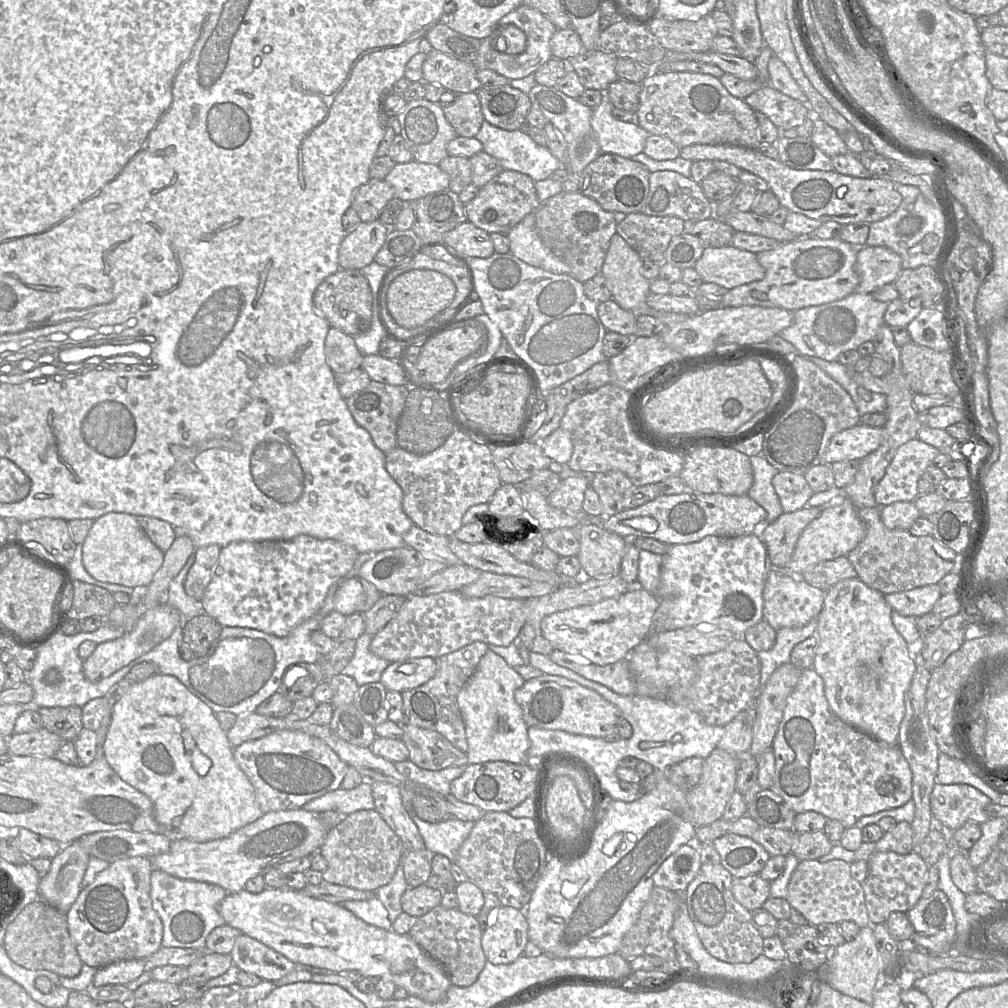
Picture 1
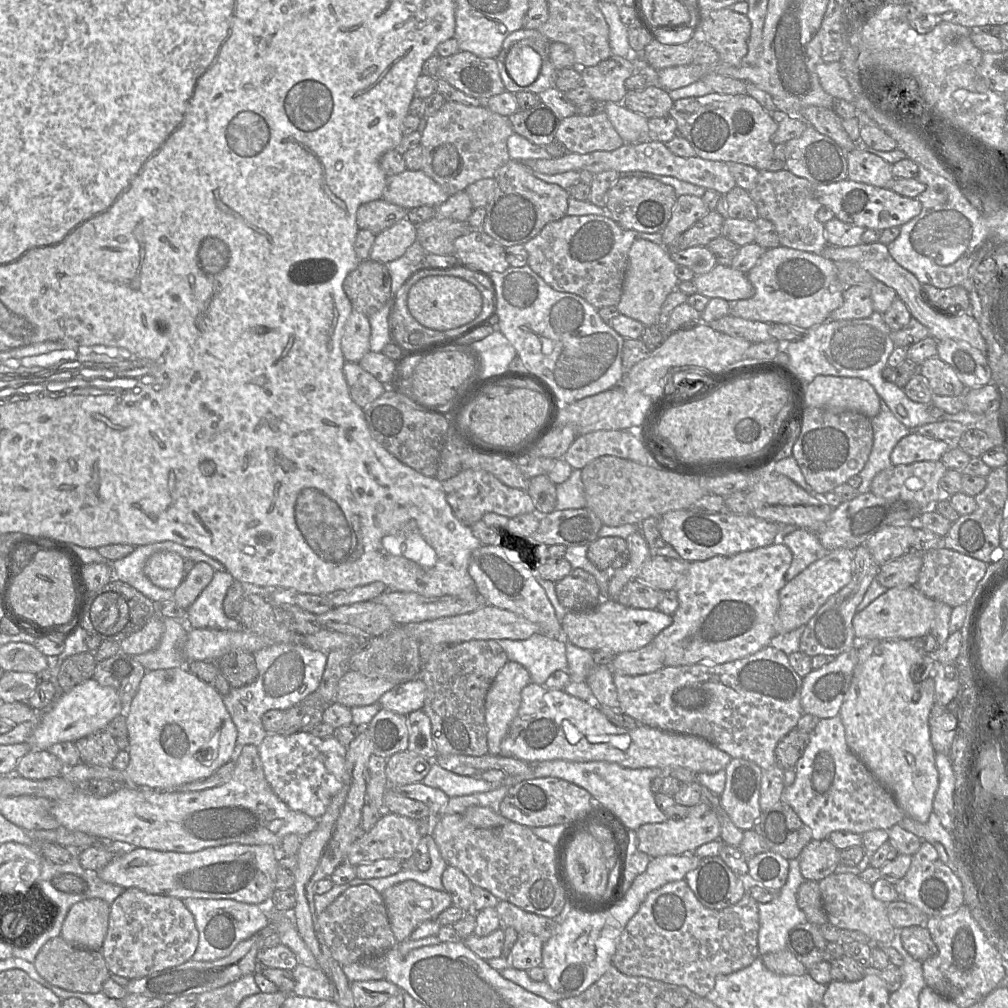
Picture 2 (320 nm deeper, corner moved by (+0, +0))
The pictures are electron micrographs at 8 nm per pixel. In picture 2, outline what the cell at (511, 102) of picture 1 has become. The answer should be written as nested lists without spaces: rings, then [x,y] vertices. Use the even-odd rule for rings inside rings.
[[[538,103],[528,109],[519,109],[508,116],[514,133],[541,147],[553,142],[563,118],[555,109]]]

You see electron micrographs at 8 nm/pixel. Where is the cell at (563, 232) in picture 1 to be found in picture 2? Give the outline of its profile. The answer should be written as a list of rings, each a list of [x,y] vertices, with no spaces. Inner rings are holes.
[[[587,214],[566,215],[546,224],[534,238],[524,244],[528,252],[528,266],[548,285],[557,291],[579,295],[596,309],[617,306],[622,295],[623,283],[628,268],[628,254],[637,239],[638,231],[624,229],[609,216]]]

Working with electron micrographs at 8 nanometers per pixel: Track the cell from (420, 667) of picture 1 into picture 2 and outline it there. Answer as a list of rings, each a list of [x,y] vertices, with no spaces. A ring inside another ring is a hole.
[[[421,677],[403,681],[384,693],[380,707],[407,716],[422,709],[427,696],[427,687]]]

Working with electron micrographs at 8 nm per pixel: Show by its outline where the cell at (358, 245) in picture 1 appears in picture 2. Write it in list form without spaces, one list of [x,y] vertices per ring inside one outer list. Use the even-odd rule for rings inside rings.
[[[407,217],[377,234],[369,259],[388,263],[405,255],[406,250],[417,238],[417,225]]]

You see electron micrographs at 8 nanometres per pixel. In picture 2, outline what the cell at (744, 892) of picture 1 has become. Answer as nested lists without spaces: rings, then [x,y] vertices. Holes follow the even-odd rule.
[[[685,880],[673,881],[647,895],[618,939],[612,965],[624,975],[685,986],[697,995],[706,997],[713,990],[718,975],[728,975],[746,968],[759,956],[758,931],[758,902],[749,894],[748,884],[747,893],[738,903],[715,910],[704,906]]]

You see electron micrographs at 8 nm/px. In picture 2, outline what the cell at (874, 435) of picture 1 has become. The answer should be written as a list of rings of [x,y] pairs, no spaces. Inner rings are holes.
[[[914,431],[903,437],[891,453],[891,463],[908,465],[919,461],[938,461],[954,442],[922,436]]]

